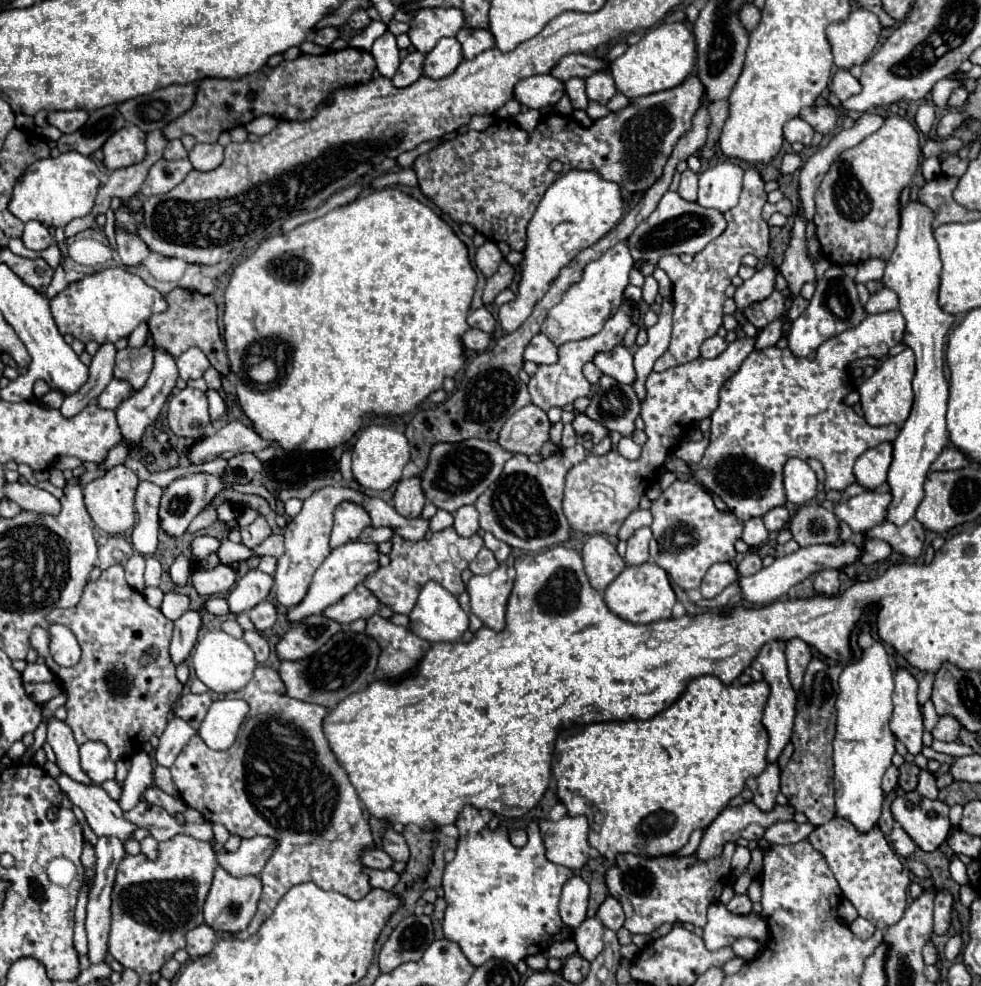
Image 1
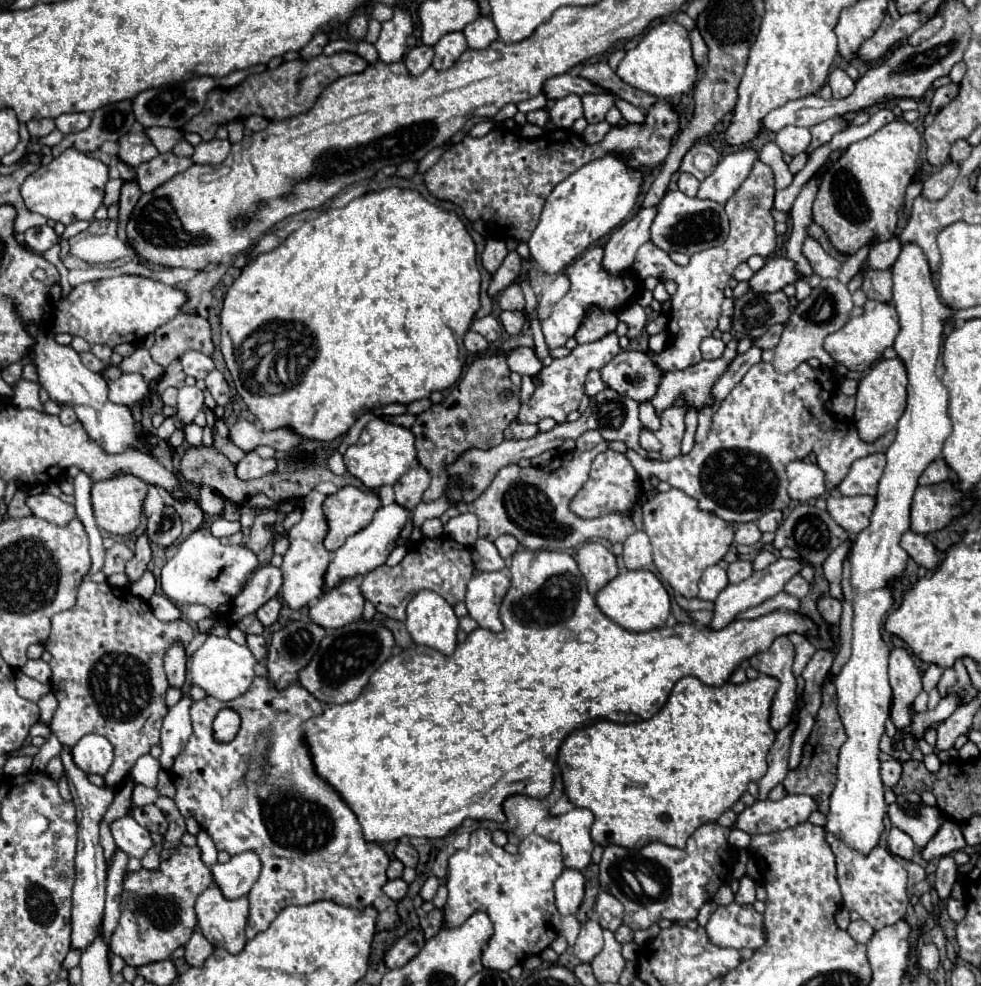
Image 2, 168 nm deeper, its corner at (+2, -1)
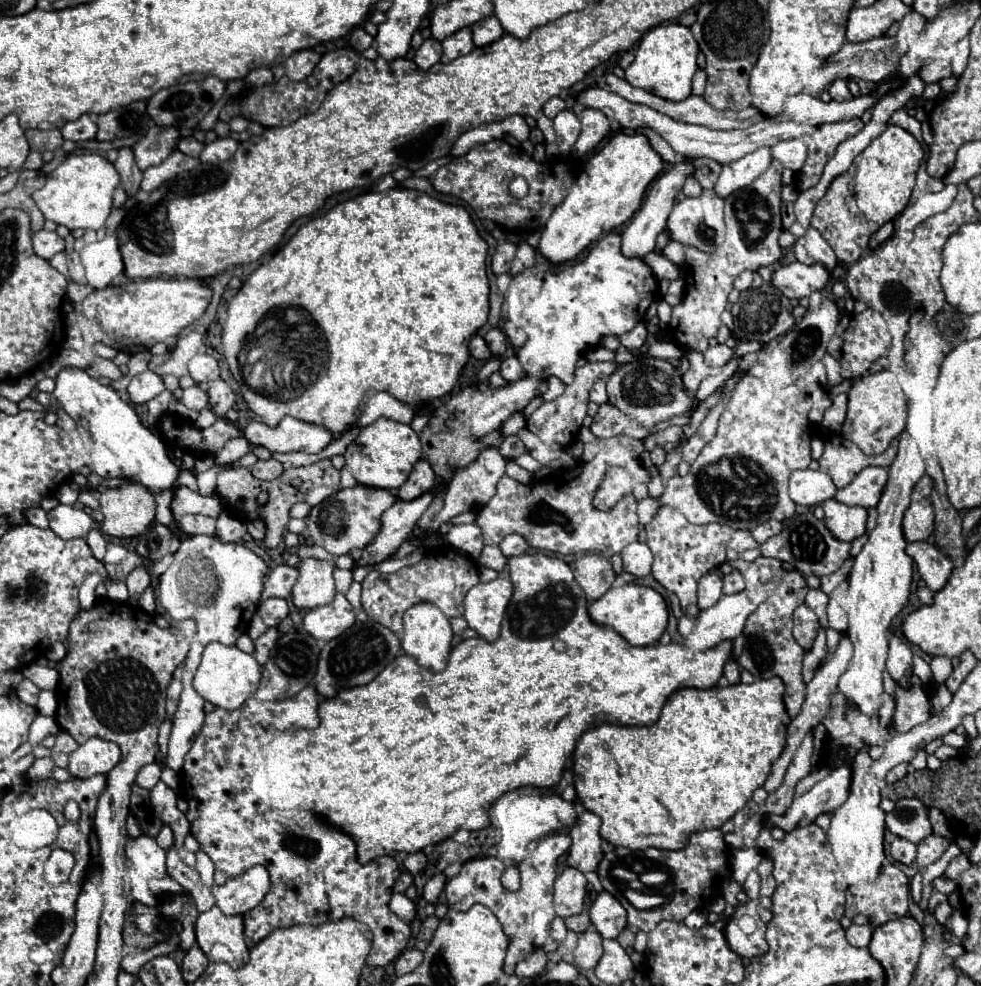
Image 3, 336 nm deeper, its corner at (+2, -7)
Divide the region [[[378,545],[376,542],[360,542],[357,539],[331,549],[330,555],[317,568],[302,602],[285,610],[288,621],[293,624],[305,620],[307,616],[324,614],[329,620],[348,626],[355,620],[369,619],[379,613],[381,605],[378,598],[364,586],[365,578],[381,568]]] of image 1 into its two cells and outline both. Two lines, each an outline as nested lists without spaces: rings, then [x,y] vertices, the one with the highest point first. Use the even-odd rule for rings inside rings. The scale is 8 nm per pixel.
[[[349,540],[338,548],[333,548],[330,555],[324,559],[321,566],[317,568],[308,592],[302,602],[286,611],[290,623],[305,620],[305,617],[314,614],[322,614],[325,608],[336,604],[346,594],[352,592],[365,578],[381,568],[379,557],[381,553],[376,542],[360,542],[360,540]]]
[[[360,583],[336,604],[325,608],[322,614],[329,620],[335,620],[340,625],[348,626],[355,620],[369,619],[379,613],[380,608],[378,598],[364,586],[364,583]]]

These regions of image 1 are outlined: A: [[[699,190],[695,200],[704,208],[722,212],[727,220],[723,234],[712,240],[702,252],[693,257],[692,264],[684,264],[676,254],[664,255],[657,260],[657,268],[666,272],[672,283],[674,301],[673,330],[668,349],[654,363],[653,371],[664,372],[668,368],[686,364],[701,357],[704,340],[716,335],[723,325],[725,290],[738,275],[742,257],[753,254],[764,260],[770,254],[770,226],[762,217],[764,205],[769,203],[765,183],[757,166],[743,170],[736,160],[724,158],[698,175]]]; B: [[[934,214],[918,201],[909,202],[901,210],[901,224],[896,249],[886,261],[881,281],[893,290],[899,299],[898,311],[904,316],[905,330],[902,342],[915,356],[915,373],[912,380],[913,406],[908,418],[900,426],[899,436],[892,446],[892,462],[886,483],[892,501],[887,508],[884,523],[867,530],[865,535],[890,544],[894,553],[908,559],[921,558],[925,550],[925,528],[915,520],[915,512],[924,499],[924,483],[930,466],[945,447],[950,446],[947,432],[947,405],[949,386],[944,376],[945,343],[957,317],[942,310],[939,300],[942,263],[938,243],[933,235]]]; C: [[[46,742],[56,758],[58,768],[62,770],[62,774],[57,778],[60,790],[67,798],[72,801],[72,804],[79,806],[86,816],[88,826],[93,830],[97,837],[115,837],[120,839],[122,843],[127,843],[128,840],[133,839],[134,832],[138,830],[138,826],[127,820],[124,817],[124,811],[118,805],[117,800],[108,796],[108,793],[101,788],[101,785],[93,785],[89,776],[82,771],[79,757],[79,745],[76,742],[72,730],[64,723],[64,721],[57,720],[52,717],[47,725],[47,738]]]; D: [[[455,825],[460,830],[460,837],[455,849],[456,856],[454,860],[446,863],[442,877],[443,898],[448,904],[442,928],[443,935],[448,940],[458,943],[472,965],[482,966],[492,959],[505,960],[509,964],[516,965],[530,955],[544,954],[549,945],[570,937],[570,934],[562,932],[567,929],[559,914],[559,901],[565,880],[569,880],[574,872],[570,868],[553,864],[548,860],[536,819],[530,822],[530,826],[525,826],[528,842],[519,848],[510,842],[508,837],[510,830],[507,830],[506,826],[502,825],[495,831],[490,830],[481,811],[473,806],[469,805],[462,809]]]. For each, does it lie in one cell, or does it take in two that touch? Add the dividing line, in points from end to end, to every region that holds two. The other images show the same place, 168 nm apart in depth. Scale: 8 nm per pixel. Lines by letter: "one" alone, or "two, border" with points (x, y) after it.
A: two, border (745, 170), (738, 201), (732, 207), (722, 212)
B: two, border (914, 518), (908, 519), (901, 526), (885, 521)
C: two, border (62, 773), (79, 783), (92, 785)
D: one

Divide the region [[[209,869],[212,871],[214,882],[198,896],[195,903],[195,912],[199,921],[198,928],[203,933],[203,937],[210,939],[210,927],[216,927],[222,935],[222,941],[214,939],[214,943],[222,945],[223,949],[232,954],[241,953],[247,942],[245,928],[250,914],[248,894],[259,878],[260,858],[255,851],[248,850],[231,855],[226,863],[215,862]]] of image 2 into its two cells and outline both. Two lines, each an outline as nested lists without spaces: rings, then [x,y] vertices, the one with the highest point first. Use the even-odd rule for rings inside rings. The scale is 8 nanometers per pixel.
[[[255,851],[231,855],[226,863],[215,862],[210,866],[214,882],[224,897],[238,899],[249,894],[261,872],[261,861]]]
[[[212,882],[198,896],[195,912],[203,937],[210,939],[210,927],[216,927],[222,935],[222,941],[214,939],[214,943],[222,945],[232,954],[241,953],[247,942],[245,928],[250,914],[248,894],[238,899],[228,899],[220,887]]]

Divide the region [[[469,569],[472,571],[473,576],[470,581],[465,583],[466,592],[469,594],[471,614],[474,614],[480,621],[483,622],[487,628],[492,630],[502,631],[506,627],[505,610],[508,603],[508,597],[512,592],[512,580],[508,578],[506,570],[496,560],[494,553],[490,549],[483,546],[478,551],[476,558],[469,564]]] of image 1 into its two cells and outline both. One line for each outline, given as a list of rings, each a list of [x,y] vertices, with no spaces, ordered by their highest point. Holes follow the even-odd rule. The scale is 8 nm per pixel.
[[[483,546],[483,548],[478,551],[476,558],[469,564],[469,569],[473,575],[485,575],[499,568],[500,565],[499,560],[496,560],[496,557],[494,557],[494,553],[486,548],[486,546]]]
[[[500,565],[490,574],[473,575],[465,583],[471,614],[492,630],[502,631],[506,627],[505,610],[512,592],[512,580],[508,575]]]

